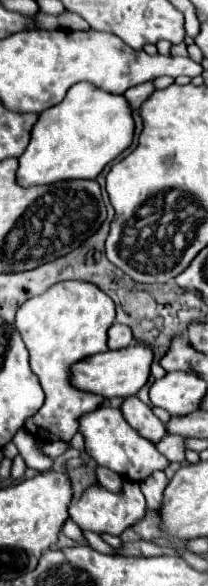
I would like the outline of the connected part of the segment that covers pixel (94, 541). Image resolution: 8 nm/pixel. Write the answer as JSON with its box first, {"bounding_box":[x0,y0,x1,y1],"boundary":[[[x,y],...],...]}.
{"bounding_box":[83,531,116,555],"boundary":[[[83,531],[83,535],[92,549],[104,554],[109,555],[116,554],[116,550],[110,545],[108,545],[106,542],[104,542],[103,539],[98,534]]]}

